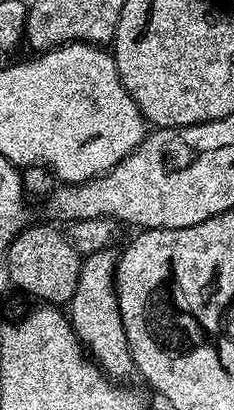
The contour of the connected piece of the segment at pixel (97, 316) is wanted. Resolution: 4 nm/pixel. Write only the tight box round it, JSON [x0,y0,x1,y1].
[66,249,134,381]

